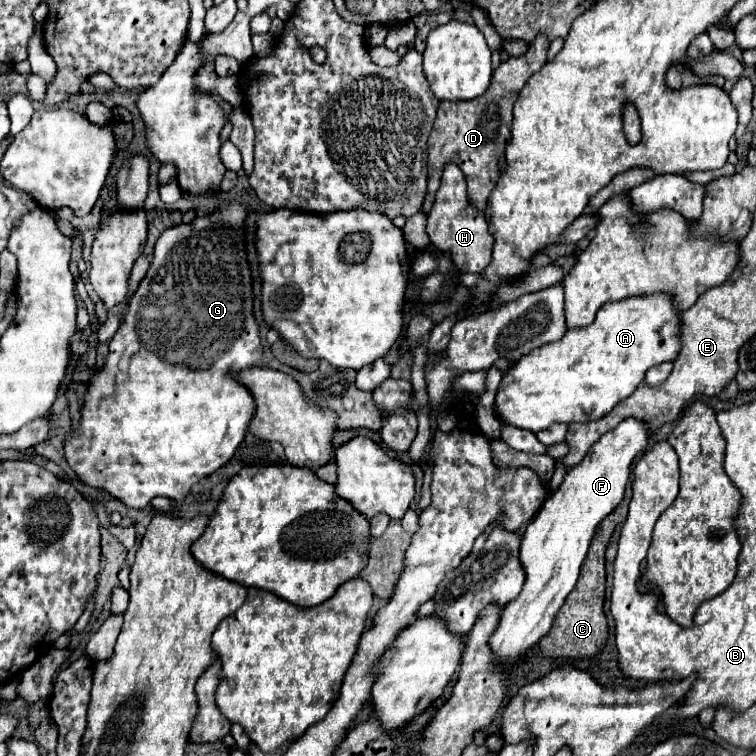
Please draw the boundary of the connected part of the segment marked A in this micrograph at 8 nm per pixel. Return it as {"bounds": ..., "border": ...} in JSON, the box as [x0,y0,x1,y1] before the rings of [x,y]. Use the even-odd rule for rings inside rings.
{"bounds":[496,296,680,432],"border":[[[636,296],[616,304],[604,304],[598,310],[596,320],[590,326],[568,330],[558,342],[534,348],[524,358],[520,358],[510,370],[502,374],[496,392],[496,416],[506,426],[524,428],[530,432],[546,430],[550,424],[572,424],[572,422],[592,422],[606,416],[618,402],[628,398],[638,384],[644,382],[648,368],[674,362],[680,352],[680,314],[672,308],[670,296]]]}

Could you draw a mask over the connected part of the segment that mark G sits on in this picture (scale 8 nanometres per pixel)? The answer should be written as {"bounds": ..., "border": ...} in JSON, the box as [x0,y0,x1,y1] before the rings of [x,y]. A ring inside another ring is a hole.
{"bounds":[64,202,262,508],"border":[[[228,202],[218,214],[206,216],[206,218],[196,218],[190,224],[178,224],[174,228],[168,228],[162,232],[162,236],[156,242],[156,250],[150,262],[150,268],[140,282],[136,294],[130,300],[130,308],[124,316],[124,322],[120,324],[118,332],[108,344],[108,354],[104,358],[104,364],[98,368],[98,372],[92,376],[84,402],[80,406],[80,424],[70,426],[68,434],[64,436],[64,458],[68,466],[78,474],[78,478],[96,490],[104,490],[128,508],[144,508],[150,504],[154,496],[164,496],[176,502],[182,502],[190,488],[200,482],[204,476],[210,476],[218,468],[222,468],[240,442],[244,440],[248,432],[248,420],[252,418],[254,412],[254,400],[252,394],[238,384],[232,378],[230,368],[236,368],[238,372],[256,366],[262,358],[260,352],[260,336],[258,336],[258,324],[254,320],[252,312],[252,280],[250,280],[250,266],[246,260],[246,250],[244,250],[244,218],[246,218],[246,208],[238,202]]]}

